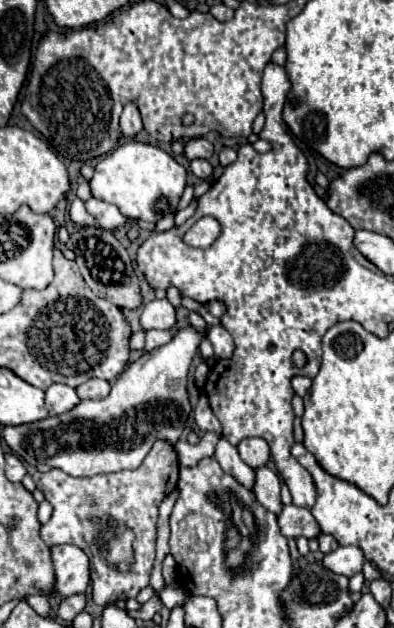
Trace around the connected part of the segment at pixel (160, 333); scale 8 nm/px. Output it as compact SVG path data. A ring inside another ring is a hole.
M149 330L146 332L145 351L150 351L154 346L162 346L170 340L170 330Z

